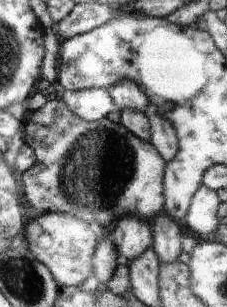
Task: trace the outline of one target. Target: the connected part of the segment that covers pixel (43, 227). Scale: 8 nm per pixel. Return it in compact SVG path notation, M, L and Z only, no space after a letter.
M45 211L39 215L29 216L24 241L30 244L33 258L52 273L59 287L77 287L91 275L93 269L93 251L97 251L95 245L98 243L97 235L91 227L93 225L87 225L83 219L77 219L73 215Z

